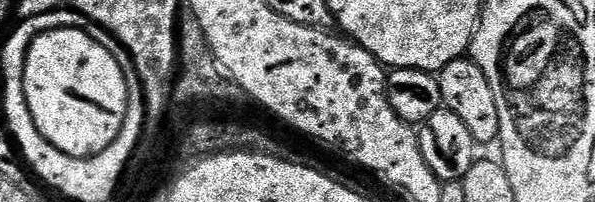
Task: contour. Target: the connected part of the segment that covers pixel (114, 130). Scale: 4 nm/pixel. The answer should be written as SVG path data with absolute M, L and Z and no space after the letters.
M55 27L52 31L41 33L27 50L27 60L21 64L21 71L23 99L45 141L61 149L61 153L78 159L87 159L113 145L127 116L127 82L113 53L109 53L109 49L100 45L86 30L79 27Z

